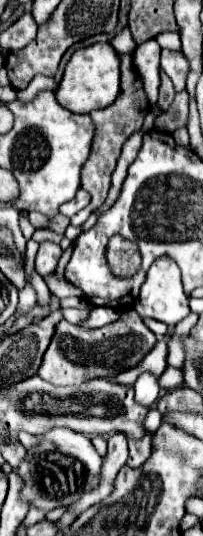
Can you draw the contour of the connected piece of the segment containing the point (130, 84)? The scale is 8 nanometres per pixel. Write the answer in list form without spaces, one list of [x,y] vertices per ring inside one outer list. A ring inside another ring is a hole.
[[[118,53],[118,55],[120,55],[120,71],[122,71],[120,95],[110,107],[90,113],[96,133],[94,133],[94,139],[92,139],[90,157],[88,157],[88,161],[82,167],[82,189],[88,191],[92,199],[90,199],[88,207],[85,207],[80,213],[76,213],[74,217],[70,218],[70,225],[74,227],[82,227],[89,218],[90,213],[96,211],[106,201],[106,195],[108,195],[108,189],[110,189],[110,175],[112,175],[112,171],[116,167],[116,161],[120,157],[120,149],[126,143],[126,139],[136,129],[142,127],[142,121],[144,121],[146,113],[150,111],[150,103],[148,103],[148,97],[144,93],[142,79],[140,79],[138,71],[134,69],[134,63],[132,63],[132,53]]]

